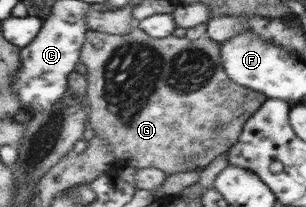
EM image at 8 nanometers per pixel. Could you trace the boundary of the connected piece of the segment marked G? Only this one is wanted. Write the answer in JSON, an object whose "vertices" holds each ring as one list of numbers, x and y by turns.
{"vertices":[[137,25,131,33,125,35,113,35,110,33,87,32,83,49,80,51,80,62,87,67,87,97,88,106,91,109,89,126,93,128,94,134,97,134,101,140,105,140,111,150,113,150,114,158,117,161,125,160,134,163,139,169,155,168,165,172,168,176,186,171,202,171,216,157,227,152,235,143,243,132,243,124,251,118,251,115,259,109,265,102,265,94,261,94,236,84,224,72,222,61,220,58,220,47,218,43,204,36,196,40,188,40,187,38,177,38,175,36,152,38]]}

